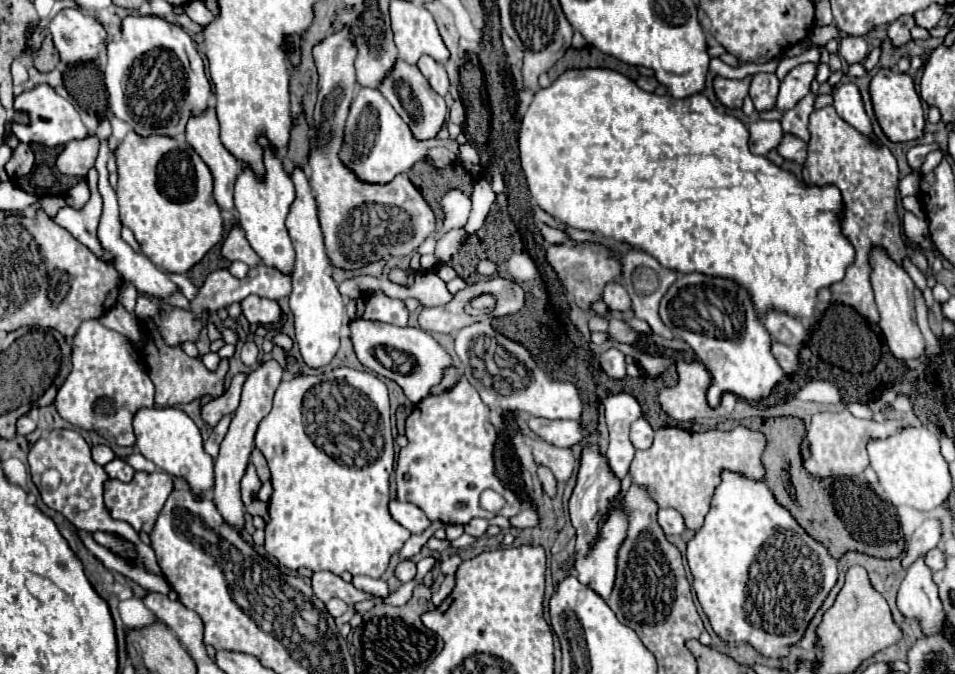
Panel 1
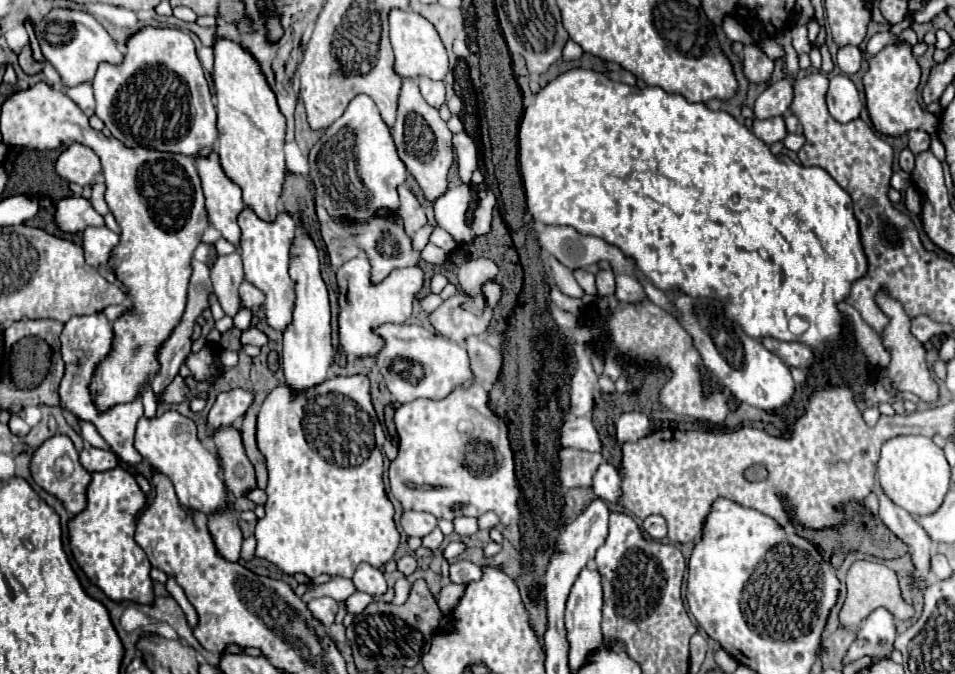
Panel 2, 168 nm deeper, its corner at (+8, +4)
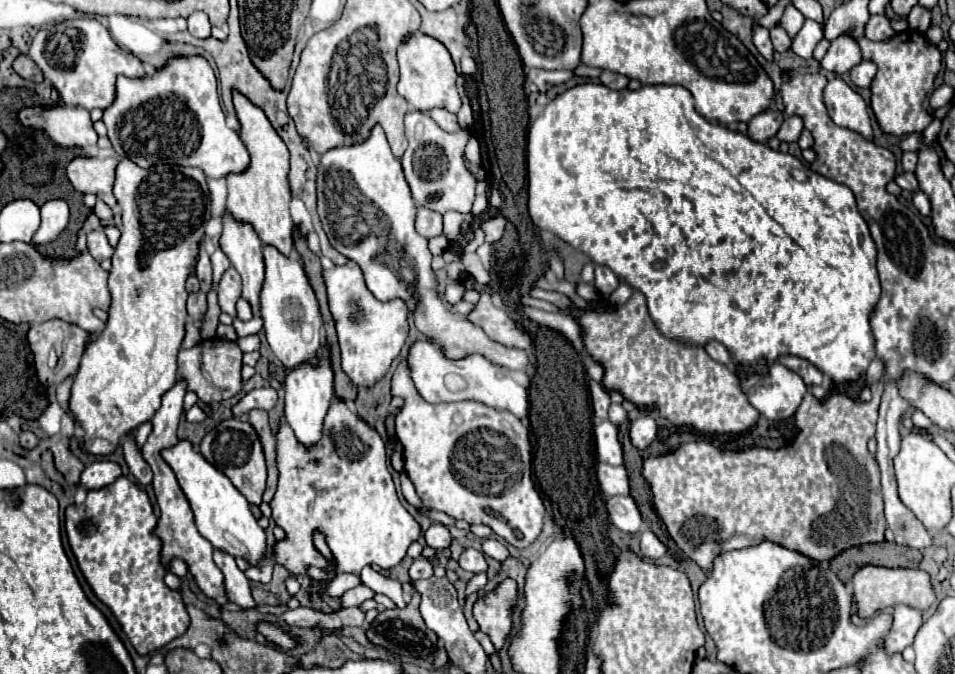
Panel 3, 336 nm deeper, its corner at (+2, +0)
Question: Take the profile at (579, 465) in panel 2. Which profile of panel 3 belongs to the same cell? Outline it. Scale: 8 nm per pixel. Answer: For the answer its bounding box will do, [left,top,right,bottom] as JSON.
[596,462,628,498]

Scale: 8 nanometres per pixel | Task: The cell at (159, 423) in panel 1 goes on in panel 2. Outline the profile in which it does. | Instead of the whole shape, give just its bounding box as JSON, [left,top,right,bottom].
[134,410,232,516]

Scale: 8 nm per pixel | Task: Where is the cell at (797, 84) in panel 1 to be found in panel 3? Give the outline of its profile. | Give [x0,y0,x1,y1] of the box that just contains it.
[748,108,784,142]

